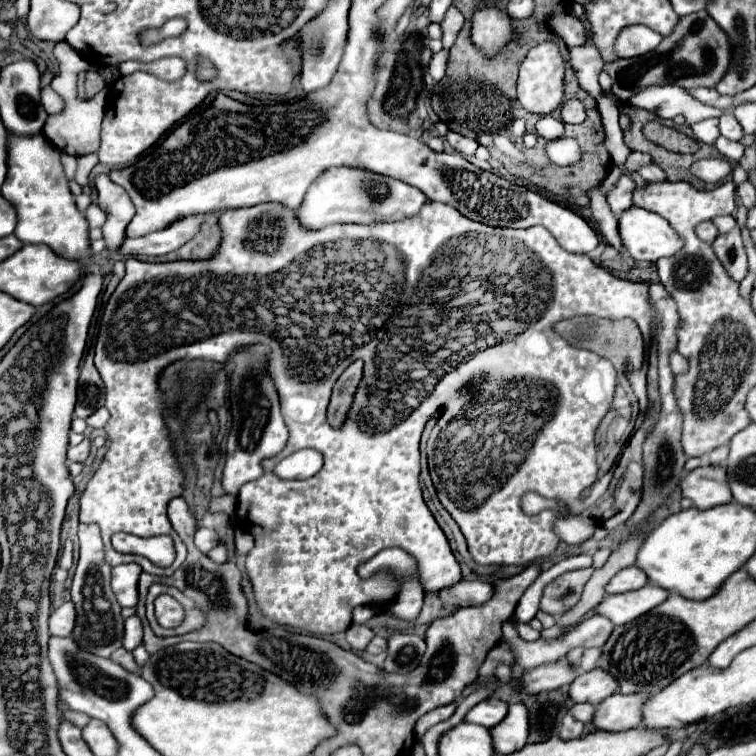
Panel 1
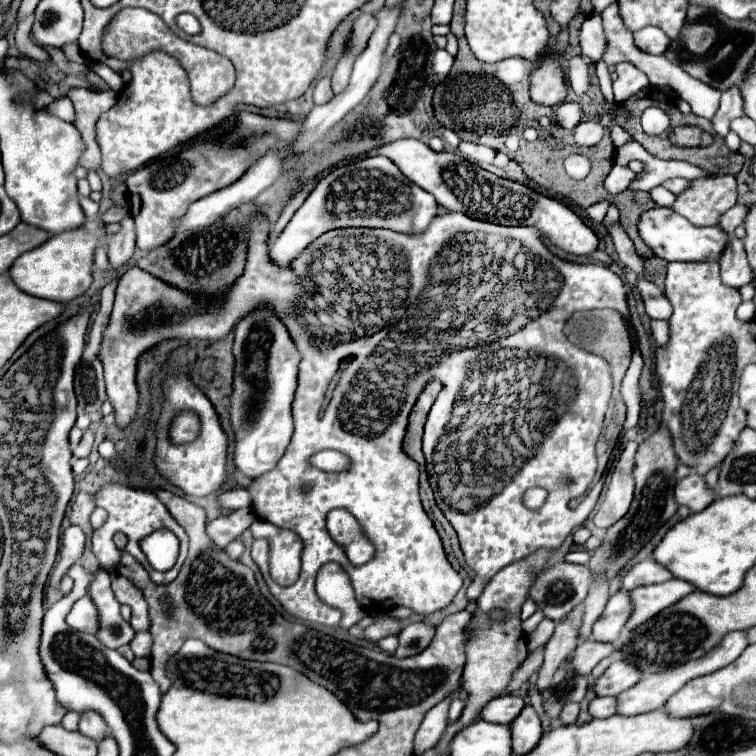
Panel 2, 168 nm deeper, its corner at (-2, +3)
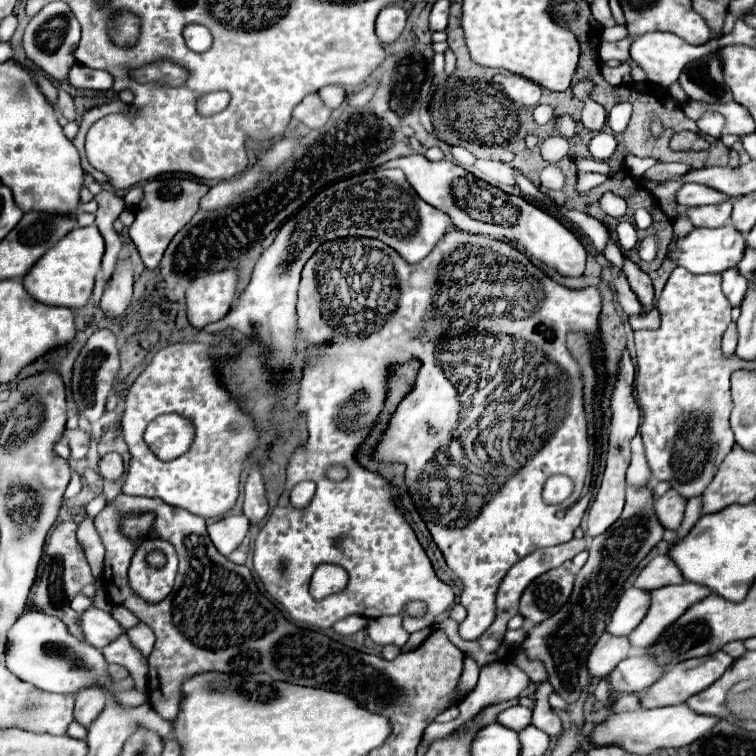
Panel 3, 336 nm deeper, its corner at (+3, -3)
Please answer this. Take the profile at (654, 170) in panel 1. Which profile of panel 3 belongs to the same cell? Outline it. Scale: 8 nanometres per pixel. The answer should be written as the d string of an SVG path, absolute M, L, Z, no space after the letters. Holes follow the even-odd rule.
M684 184L678 192L678 204L686 206L702 206L702 204L722 204L730 200L728 194L718 192L704 184Z

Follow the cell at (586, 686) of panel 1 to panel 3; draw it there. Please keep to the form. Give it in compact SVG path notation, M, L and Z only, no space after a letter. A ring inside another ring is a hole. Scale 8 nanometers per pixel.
M648 654L622 660L608 676L610 684L618 692L642 692L662 676L664 668L656 666Z

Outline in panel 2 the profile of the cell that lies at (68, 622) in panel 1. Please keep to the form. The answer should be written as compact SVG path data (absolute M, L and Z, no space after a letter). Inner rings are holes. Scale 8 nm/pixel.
M89 596L79 598L73 604L73 608L71 608L71 612L69 612L69 616L65 620L73 630L89 632L89 634L97 632L97 610L95 610Z

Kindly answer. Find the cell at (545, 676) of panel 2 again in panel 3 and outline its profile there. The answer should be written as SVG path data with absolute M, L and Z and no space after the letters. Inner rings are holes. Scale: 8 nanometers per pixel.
M550 682L538 684L538 690L536 690L536 706L534 706L534 714L532 714L532 724L536 728L544 730L548 736L558 736L562 732L562 720L552 710L552 706L548 704L548 694L550 692L552 692Z

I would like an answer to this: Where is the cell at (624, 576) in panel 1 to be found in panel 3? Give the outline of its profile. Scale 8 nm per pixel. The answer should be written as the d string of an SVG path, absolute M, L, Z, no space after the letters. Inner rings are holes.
M656 556L634 580L636 588L642 590L656 590L668 584L680 584L684 582L682 572L676 568L674 560L670 556Z

